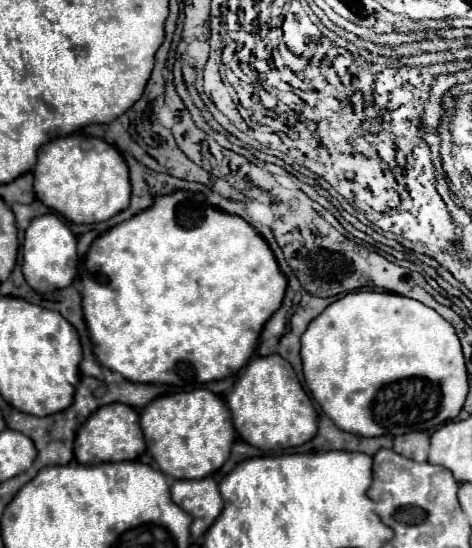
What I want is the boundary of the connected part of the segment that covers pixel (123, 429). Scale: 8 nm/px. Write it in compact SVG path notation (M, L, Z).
M127 404L101 406L87 418L87 422L79 428L75 438L75 460L79 464L137 460L141 452L145 452L145 442L139 426L139 414Z

